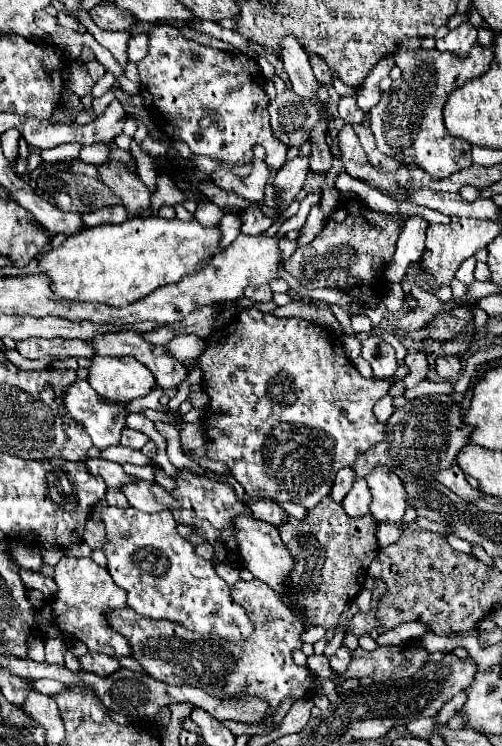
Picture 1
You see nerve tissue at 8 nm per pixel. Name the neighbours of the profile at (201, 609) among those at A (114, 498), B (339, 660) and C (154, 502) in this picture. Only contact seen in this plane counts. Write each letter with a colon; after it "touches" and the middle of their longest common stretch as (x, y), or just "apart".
A: touches (118, 506)
B: apart
C: touches (149, 512)

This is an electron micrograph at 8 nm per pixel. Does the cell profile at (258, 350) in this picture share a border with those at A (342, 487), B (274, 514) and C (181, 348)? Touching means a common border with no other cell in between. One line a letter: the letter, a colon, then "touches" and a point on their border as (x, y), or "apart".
A: touches (336, 476)
B: touches (262, 498)
C: touches (204, 349)

